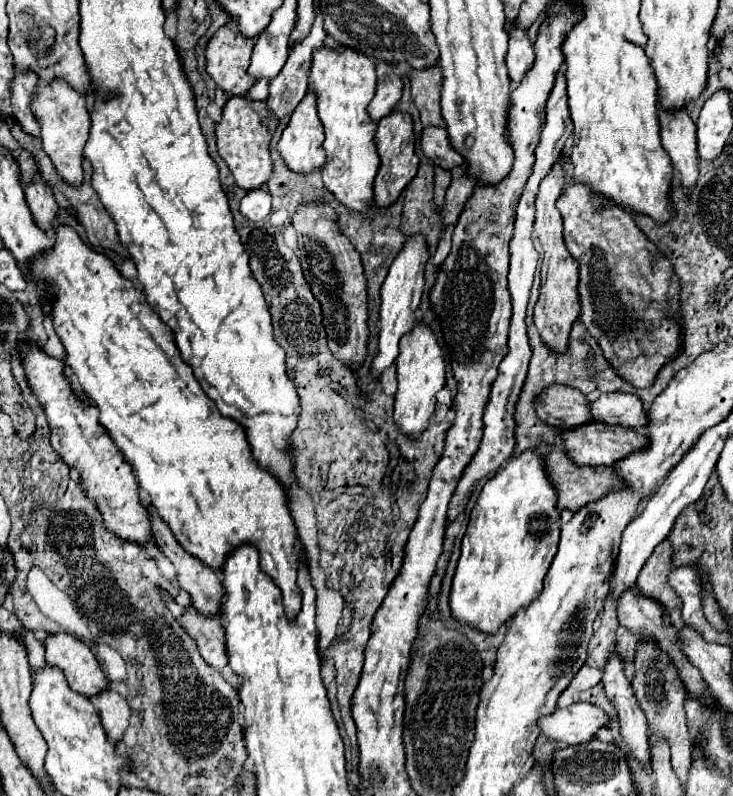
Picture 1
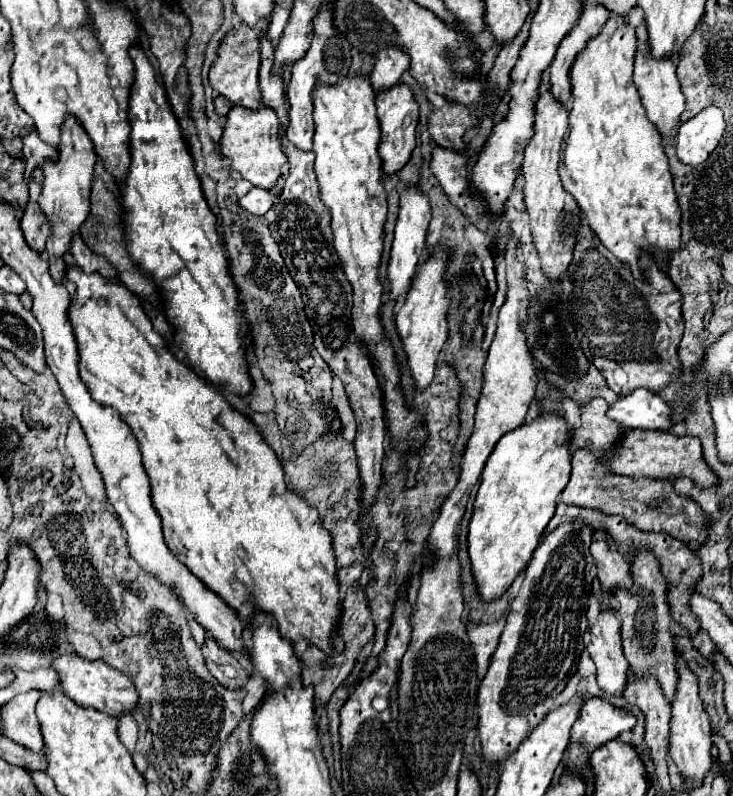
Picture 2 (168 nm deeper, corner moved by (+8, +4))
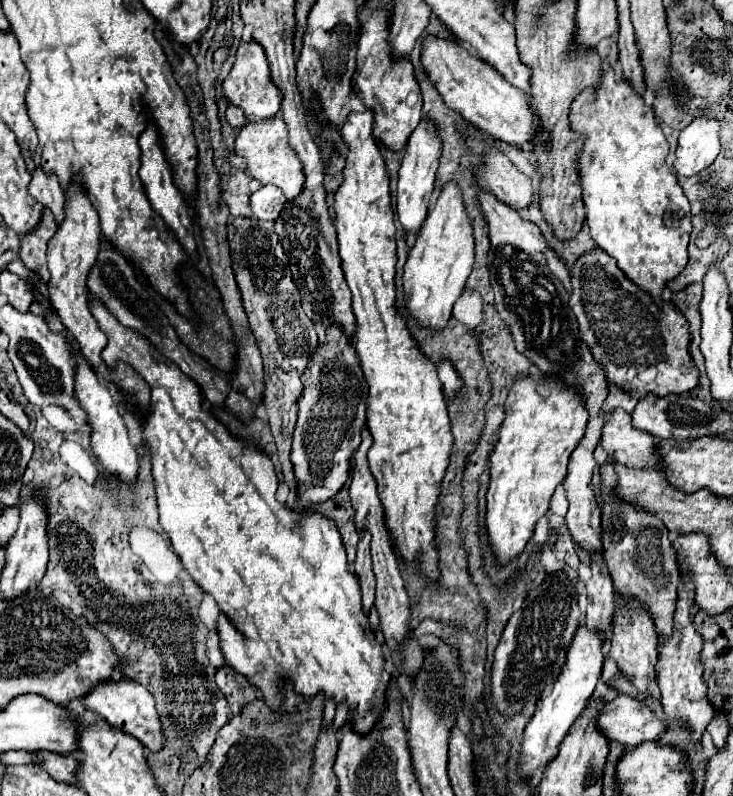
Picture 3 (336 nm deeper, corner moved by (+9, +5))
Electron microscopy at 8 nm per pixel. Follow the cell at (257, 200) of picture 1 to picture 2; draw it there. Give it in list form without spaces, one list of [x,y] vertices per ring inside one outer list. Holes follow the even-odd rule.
[[[252,187],[244,197],[238,199],[238,205],[252,215],[264,215],[272,207],[272,201],[274,201],[274,197],[270,191]]]

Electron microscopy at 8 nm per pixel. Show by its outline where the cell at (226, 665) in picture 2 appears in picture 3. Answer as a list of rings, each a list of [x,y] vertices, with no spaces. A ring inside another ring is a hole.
[[[231,666],[219,668],[215,682],[217,682],[219,690],[223,692],[223,696],[227,698],[229,706],[233,706],[233,708],[243,708],[245,704],[255,700],[255,690],[247,682],[247,678],[243,674],[235,674],[235,670]]]

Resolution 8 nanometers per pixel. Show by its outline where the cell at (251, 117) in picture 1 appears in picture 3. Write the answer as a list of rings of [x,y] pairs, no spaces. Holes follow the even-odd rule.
[[[273,116],[271,120],[263,120],[263,124],[247,124],[239,130],[235,152],[243,156],[249,164],[249,172],[253,178],[257,178],[261,184],[275,184],[283,190],[287,200],[295,200],[303,192],[305,174],[303,164],[297,158],[295,150],[289,146],[289,132],[287,124],[281,116]]]

